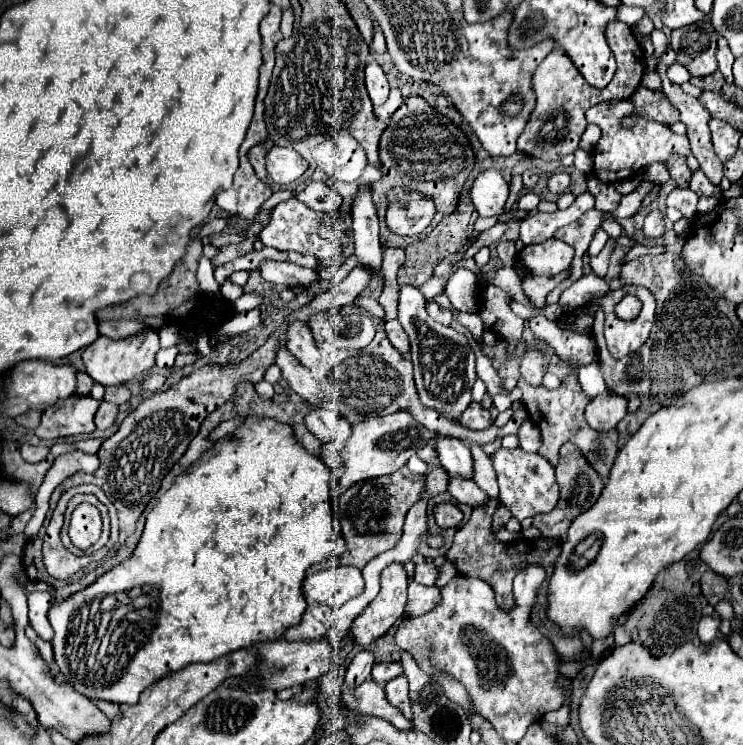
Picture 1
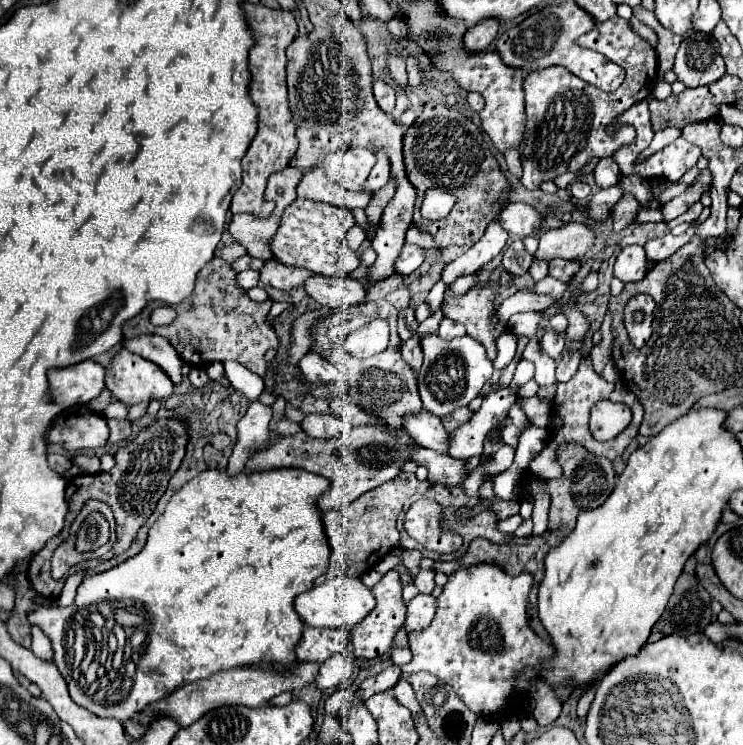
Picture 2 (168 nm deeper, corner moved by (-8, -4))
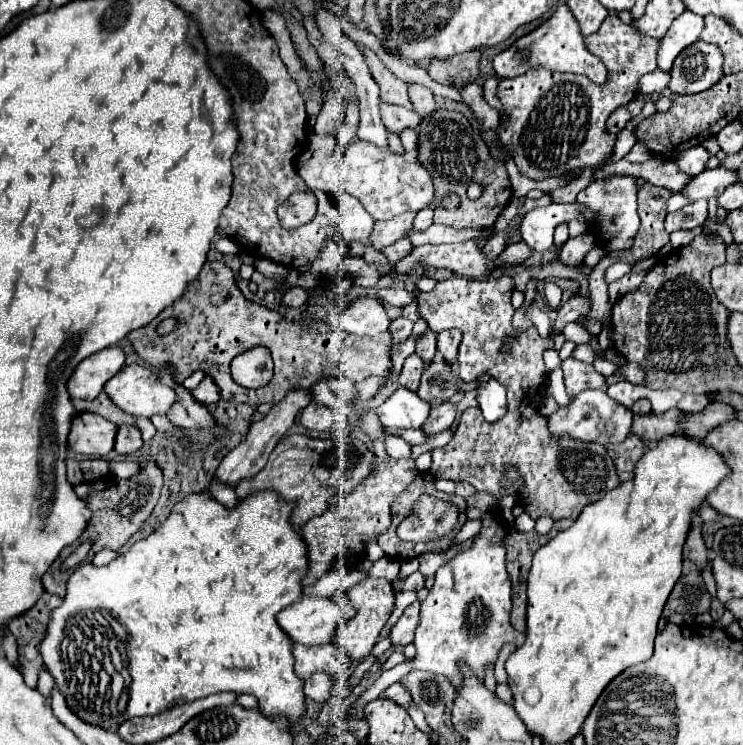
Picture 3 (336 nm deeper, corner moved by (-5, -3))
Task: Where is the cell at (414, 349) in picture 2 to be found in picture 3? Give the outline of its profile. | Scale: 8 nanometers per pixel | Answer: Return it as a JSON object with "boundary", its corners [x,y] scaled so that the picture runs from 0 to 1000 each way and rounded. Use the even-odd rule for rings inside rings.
{"boundary":[[[555,474],[546,485],[544,485],[544,493],[536,503],[536,514],[552,525],[560,525],[563,522],[563,509],[568,503],[568,493],[571,493],[571,485],[565,477]]]}

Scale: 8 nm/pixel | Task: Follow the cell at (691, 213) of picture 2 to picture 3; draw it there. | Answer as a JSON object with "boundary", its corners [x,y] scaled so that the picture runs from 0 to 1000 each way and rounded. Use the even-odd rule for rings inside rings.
{"boundary":[[[937,270],[929,272],[918,281],[913,281],[910,286],[899,286],[896,289],[896,310],[913,310],[913,307],[931,307],[948,299],[948,294],[953,291],[953,272],[950,270]]]}

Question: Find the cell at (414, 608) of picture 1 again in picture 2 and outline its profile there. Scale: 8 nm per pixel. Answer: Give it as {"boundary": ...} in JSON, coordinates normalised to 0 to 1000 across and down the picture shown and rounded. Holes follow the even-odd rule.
{"boundary":[[[564,797],[559,800],[550,813],[548,813],[548,827],[542,843],[550,848],[572,846],[585,827],[585,803],[577,797]]]}

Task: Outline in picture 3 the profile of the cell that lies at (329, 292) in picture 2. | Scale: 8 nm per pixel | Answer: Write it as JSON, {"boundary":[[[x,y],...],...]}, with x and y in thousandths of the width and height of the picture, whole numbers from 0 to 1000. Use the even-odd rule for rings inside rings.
{"boundary":[[[482,399],[471,404],[468,415],[458,417],[460,428],[468,428],[468,447],[476,450],[509,450],[525,439],[525,426],[520,423],[514,407],[501,399]]]}

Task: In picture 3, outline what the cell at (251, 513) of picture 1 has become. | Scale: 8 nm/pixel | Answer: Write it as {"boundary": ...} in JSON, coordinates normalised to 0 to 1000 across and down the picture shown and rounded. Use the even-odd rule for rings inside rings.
{"boundary":[[[347,659],[347,662],[339,662],[334,664],[331,670],[323,670],[318,675],[318,681],[307,683],[301,678],[296,678],[291,670],[285,670],[283,664],[275,664],[275,662],[256,662],[253,667],[248,667],[245,672],[240,672],[226,697],[205,715],[199,718],[197,723],[191,726],[183,726],[172,742],[164,742],[159,745],[151,756],[145,758],[137,758],[137,761],[127,761],[127,758],[110,758],[105,761],[94,777],[92,777],[92,796],[89,796],[89,804],[86,809],[70,820],[67,826],[67,834],[65,834],[65,842],[62,842],[62,852],[57,858],[57,866],[54,866],[54,877],[59,882],[59,893],[65,895],[65,901],[73,906],[75,911],[75,919],[81,925],[81,930],[89,936],[89,944],[92,949],[108,962],[113,965],[116,970],[124,970],[124,973],[135,973],[140,979],[156,979],[162,970],[167,970],[170,965],[178,965],[183,960],[210,960],[226,949],[231,949],[234,944],[248,944],[248,941],[261,941],[261,938],[269,938],[269,936],[280,936],[285,930],[293,930],[293,928],[323,928],[323,930],[336,930],[347,938],[350,944],[350,954],[358,957],[358,960],[366,960],[366,962],[385,962],[390,968],[390,976],[396,979],[401,965],[406,962],[409,957],[409,914],[398,909],[396,903],[396,882],[393,882],[393,858],[385,852],[385,847],[380,847],[380,842],[374,842],[374,834],[371,834],[371,826],[388,815],[390,809],[396,809],[404,799],[406,799],[406,777],[412,774],[415,769],[415,740],[412,740],[412,726],[406,723],[404,713],[396,710],[396,705],[390,702],[390,691],[398,681],[398,672],[382,672],[380,667],[374,667],[371,659]],[[129,817],[143,817],[148,820],[175,850],[175,858],[172,858],[172,901],[178,903],[175,909],[175,917],[159,903],[159,901],[145,901],[143,895],[137,895],[137,890],[129,885],[129,874],[124,874],[124,868],[118,871],[118,863],[127,863],[132,844],[127,842],[127,820]]]}

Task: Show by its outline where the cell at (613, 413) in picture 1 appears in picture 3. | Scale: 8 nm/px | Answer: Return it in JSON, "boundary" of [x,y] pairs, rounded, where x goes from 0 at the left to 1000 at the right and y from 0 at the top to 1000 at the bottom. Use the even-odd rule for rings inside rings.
{"boundary":[[[783,525],[783,530],[770,536],[762,546],[751,546],[751,552],[738,560],[738,576],[743,584],[767,584],[778,592],[821,600],[826,595],[837,595],[848,584],[851,562],[853,554],[818,533],[816,525]]]}

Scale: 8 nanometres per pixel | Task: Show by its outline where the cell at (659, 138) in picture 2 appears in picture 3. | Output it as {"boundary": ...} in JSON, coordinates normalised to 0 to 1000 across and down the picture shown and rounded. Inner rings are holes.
{"boundary":[[[743,272],[738,278],[721,278],[703,289],[700,315],[719,337],[738,337],[746,323],[746,305],[756,297],[778,294],[783,299],[799,299],[799,283],[783,272]]]}

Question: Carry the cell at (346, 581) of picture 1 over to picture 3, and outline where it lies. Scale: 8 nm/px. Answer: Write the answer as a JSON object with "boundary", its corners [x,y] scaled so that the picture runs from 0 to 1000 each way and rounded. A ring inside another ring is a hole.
{"boundary":[[[409,799],[398,809],[380,817],[380,823],[374,826],[374,839],[393,855],[396,863],[433,866],[433,863],[441,863],[450,855],[452,839],[460,836],[460,834],[474,831],[474,826],[479,826],[479,817],[471,812],[471,807],[466,801],[460,804],[460,809],[452,809],[447,801]]]}

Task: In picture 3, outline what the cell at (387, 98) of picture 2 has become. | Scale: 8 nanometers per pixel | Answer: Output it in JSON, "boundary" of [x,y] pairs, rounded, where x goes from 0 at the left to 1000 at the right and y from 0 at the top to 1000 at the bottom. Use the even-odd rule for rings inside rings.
{"boundary":[[[511,138],[511,152],[514,152],[514,165],[520,168],[522,176],[538,179],[544,170],[563,170],[565,165],[563,152],[528,138]]]}

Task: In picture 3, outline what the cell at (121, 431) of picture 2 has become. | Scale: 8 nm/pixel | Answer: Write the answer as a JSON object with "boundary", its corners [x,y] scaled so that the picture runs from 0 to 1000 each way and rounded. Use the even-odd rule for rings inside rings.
{"boundary":[[[159,570],[153,605],[156,608],[178,608],[178,605],[183,605],[188,600],[191,600],[188,579],[180,570]]]}

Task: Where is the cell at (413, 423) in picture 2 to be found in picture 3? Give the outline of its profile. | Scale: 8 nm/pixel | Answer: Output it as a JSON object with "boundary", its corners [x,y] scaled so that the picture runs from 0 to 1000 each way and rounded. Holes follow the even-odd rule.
{"boundary":[[[536,519],[511,546],[509,560],[520,573],[536,576],[565,576],[579,557],[579,544],[557,525],[546,519]]]}

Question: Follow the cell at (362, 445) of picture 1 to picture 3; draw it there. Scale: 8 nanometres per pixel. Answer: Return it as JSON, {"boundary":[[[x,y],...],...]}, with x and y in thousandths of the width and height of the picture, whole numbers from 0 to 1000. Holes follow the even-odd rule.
{"boundary":[[[388,584],[366,605],[358,627],[336,643],[326,643],[318,651],[318,664],[326,670],[342,659],[369,656],[385,672],[398,670],[393,686],[393,705],[406,707],[415,697],[433,691],[450,667],[466,670],[482,648],[495,643],[503,635],[506,611],[493,603],[493,595],[482,592],[476,584],[444,587],[444,589],[420,589],[415,584]]]}

